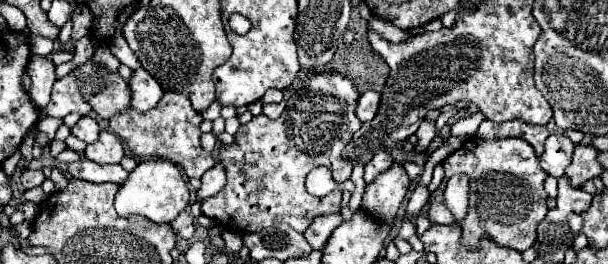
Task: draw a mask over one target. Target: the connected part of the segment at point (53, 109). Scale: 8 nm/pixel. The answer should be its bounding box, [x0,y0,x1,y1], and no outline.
[45,70,91,118]

